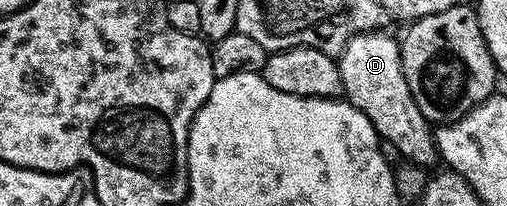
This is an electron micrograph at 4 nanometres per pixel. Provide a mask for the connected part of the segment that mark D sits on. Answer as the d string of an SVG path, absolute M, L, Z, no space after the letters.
M368 32L353 36L342 54L338 55L343 94L346 101L369 116L380 139L389 140L406 161L431 168L434 162L440 161L432 123L427 121L421 108L417 108L413 92L409 92L399 51L400 43L383 33L387 32Z

